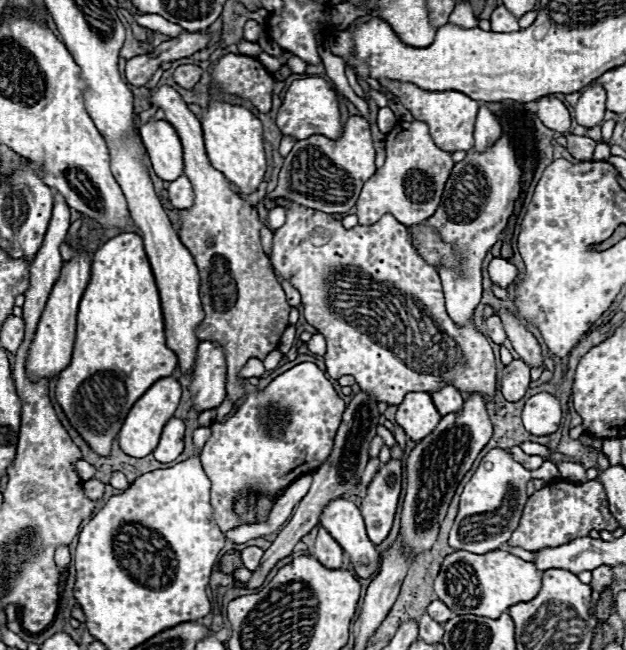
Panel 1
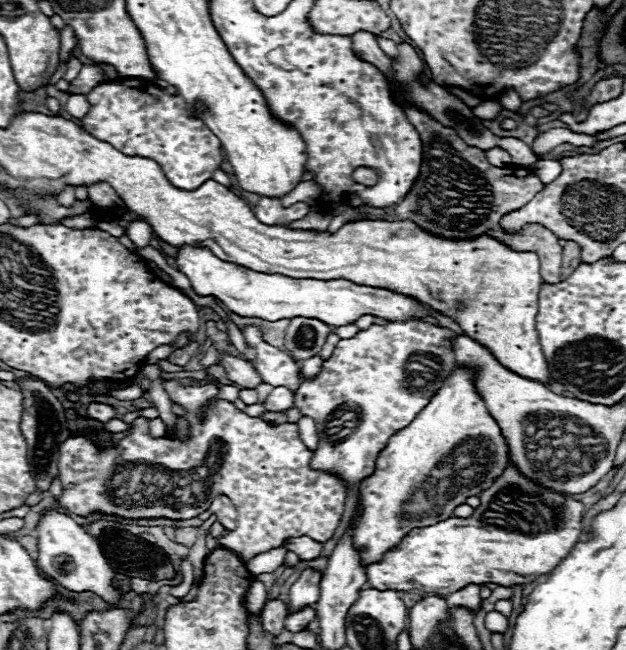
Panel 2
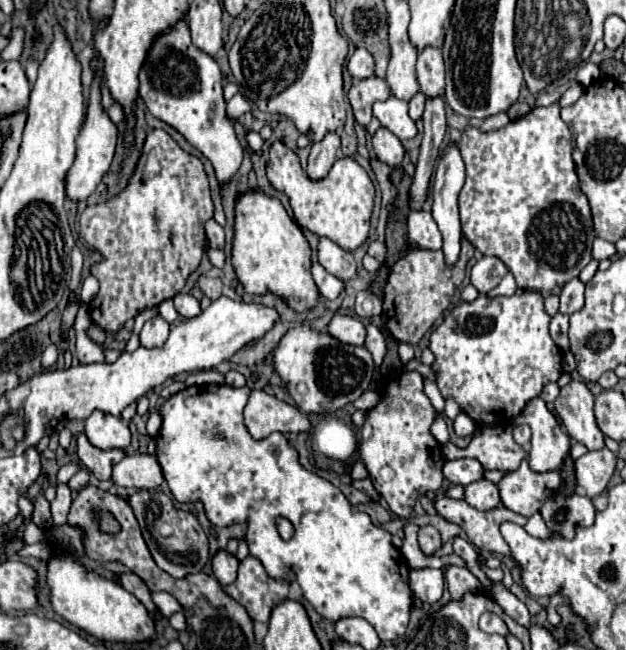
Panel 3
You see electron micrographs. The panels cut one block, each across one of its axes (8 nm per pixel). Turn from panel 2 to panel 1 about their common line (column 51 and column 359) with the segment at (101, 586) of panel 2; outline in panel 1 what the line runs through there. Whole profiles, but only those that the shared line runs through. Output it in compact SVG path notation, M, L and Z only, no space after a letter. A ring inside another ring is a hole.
M332 498L320 514L320 524L350 554L352 570L358 578L368 578L378 570L380 554L368 540L364 520L354 502Z

